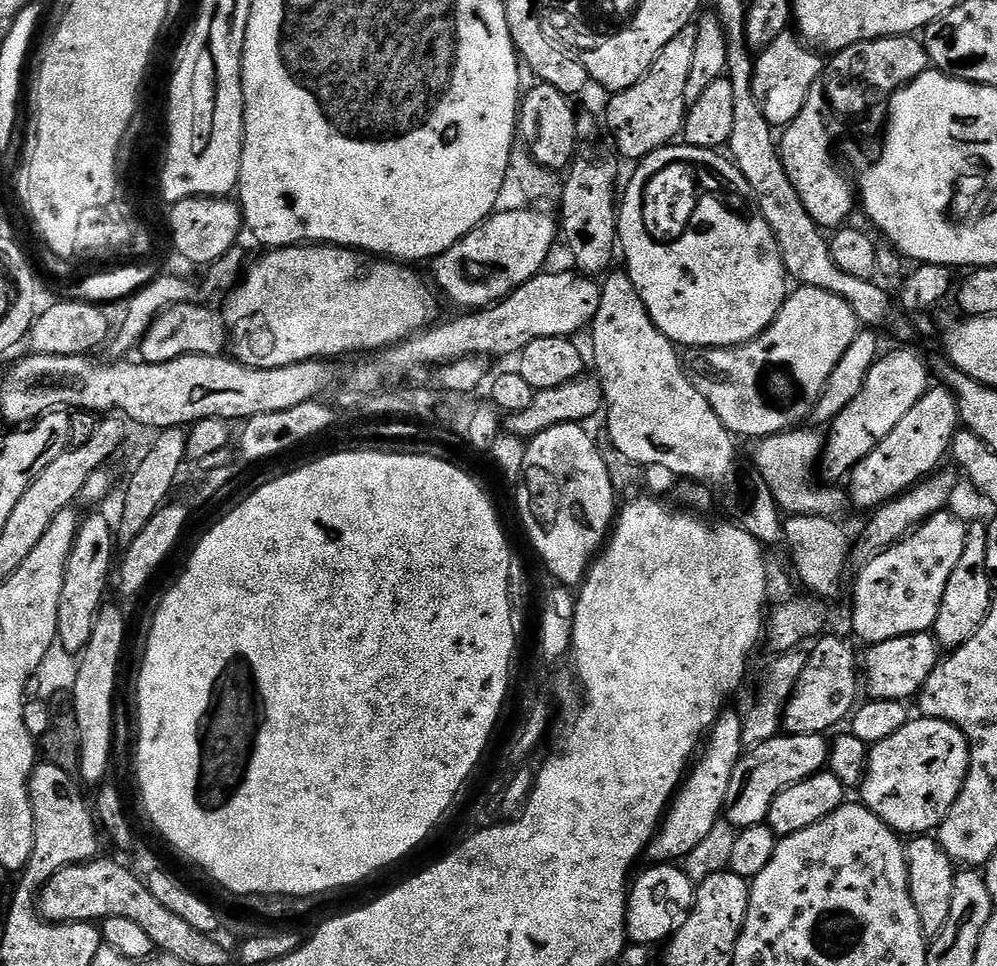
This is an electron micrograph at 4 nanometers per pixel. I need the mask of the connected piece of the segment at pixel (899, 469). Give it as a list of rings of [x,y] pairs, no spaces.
[[[943,386],[929,387],[928,393],[918,398],[913,408],[902,417],[902,422],[898,422],[898,426],[894,426],[894,430],[890,430],[890,434],[886,434],[886,438],[878,442],[878,446],[874,446],[874,450],[870,450],[870,454],[866,454],[866,458],[862,458],[862,462],[858,462],[852,469],[850,473],[852,486],[850,490],[848,489],[851,503],[853,500],[860,508],[875,510],[881,504],[887,504],[888,501],[895,500],[897,496],[902,496],[905,492],[915,488],[917,484],[932,476],[943,465],[940,463],[949,455],[952,438],[960,427],[956,395]]]

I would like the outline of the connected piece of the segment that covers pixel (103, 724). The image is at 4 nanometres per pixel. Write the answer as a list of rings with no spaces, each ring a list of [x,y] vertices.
[[[111,602],[105,603],[96,613],[88,644],[78,656],[77,681],[72,686],[70,697],[72,712],[76,715],[74,732],[80,746],[78,776],[85,785],[103,784],[108,776],[108,767],[112,764],[112,699],[116,696],[116,675],[120,672],[124,635],[127,632],[128,624],[123,614]]]

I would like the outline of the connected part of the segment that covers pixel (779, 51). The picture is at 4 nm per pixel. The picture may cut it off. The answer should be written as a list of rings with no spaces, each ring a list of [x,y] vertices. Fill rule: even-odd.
[[[786,31],[775,38],[770,46],[755,57],[756,75],[752,78],[752,89],[762,106],[762,114],[774,126],[787,126],[802,114],[808,103],[812,87],[823,77],[826,60],[819,51],[813,50],[799,35]]]

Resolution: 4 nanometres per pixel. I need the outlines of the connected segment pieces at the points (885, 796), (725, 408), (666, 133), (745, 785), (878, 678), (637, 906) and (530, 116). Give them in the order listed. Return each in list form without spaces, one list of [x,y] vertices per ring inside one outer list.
[[[909,719],[908,724],[902,726],[902,730],[898,730],[898,734],[890,734],[890,738],[871,745],[868,769],[864,771],[864,779],[858,785],[858,793],[860,792],[861,796],[859,799],[865,808],[882,818],[882,822],[886,822],[886,826],[890,826],[898,834],[911,838],[935,833],[946,818],[950,806],[954,806],[966,782],[971,753],[968,740],[962,734],[962,730],[958,730],[958,726],[945,720]]]
[[[803,286],[795,290],[797,292],[787,293],[780,313],[761,336],[736,348],[689,348],[683,353],[682,363],[688,380],[694,382],[698,394],[710,402],[714,414],[718,414],[729,432],[737,437],[779,436],[781,432],[803,425],[816,409],[818,398],[822,398],[822,390],[830,374],[834,374],[834,366],[838,366],[842,354],[850,350],[857,332],[861,331],[862,325],[854,310],[838,298],[838,294]]]
[[[687,24],[666,46],[652,63],[648,73],[634,86],[615,93],[605,110],[608,132],[616,148],[631,162],[639,162],[654,154],[659,148],[667,148],[683,133],[684,118],[688,110],[686,82],[690,78],[690,66],[694,66],[694,49],[698,43],[697,25]]]
[[[781,734],[762,742],[756,748],[747,749],[734,766],[734,774],[730,778],[726,819],[737,830],[765,823],[770,806],[782,789],[810,778],[815,772],[825,771],[829,747],[829,741],[821,734]]]
[[[928,632],[890,638],[886,642],[871,645],[867,651],[862,656],[862,684],[873,700],[911,701],[911,696],[913,699],[919,693],[938,663],[936,638]]]
[[[655,864],[649,865],[641,875],[635,877],[635,880],[629,887],[627,902],[627,934],[631,943],[656,946],[656,943],[667,941],[676,930],[678,922],[683,921],[692,908],[695,900],[695,881],[685,874],[684,870],[676,864]]]
[[[533,83],[533,88],[523,93],[518,113],[518,136],[530,150],[530,154],[542,166],[564,170],[573,163],[577,155],[576,117],[577,109],[572,109],[573,101],[562,95],[554,86]]]

